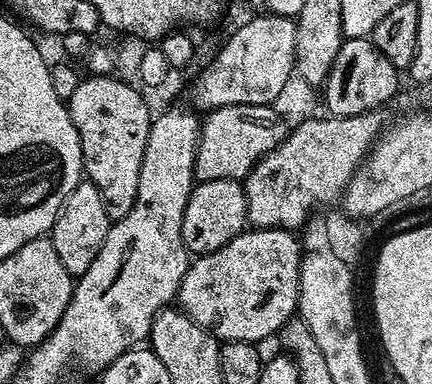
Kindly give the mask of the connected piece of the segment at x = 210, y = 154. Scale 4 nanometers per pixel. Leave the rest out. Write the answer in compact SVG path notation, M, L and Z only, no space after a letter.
M225 105L202 116L199 129L199 152L195 158L195 178L198 182L218 179L246 180L261 156L281 145L287 136L289 123L271 105Z

